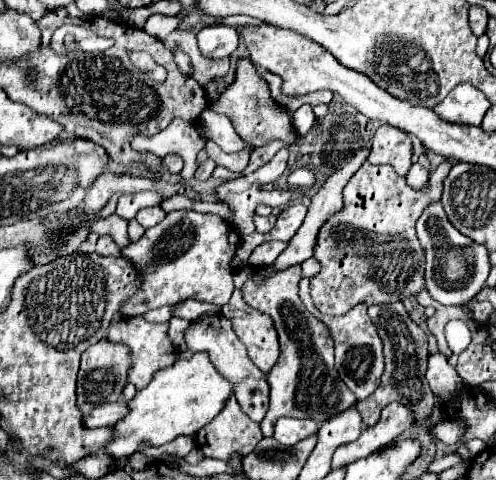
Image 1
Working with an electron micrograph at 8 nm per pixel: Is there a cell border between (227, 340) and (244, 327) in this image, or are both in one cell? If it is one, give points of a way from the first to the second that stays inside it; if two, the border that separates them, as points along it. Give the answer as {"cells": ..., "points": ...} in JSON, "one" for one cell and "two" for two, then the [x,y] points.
{"cells":"two","points":[[222,314],[231,322],[235,335],[247,348],[251,361],[267,376]]}

